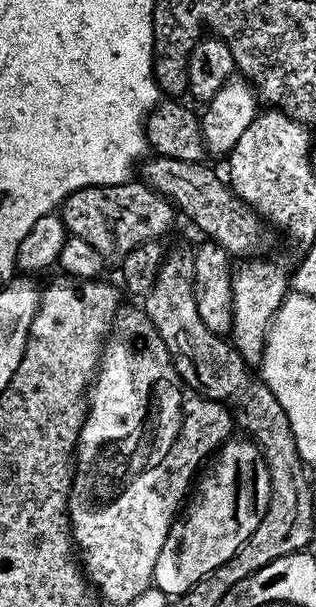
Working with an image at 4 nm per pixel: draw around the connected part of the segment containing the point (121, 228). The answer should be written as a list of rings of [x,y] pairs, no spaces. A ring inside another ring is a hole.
[[[129,180],[113,186],[82,188],[64,201],[59,207],[58,213],[71,237],[86,240],[86,244],[90,244],[90,248],[94,248],[94,252],[100,254],[105,264],[112,264],[112,262],[119,264],[140,244],[163,239],[163,234],[172,226],[174,207],[168,199],[163,198],[156,190],[151,190],[142,180]]]

